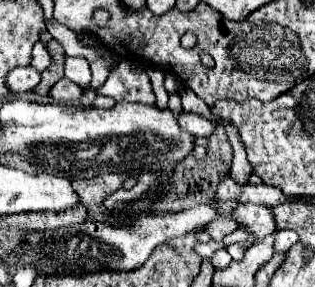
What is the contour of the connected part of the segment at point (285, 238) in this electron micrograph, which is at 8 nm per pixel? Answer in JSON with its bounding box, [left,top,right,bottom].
[275,231,299,253]

